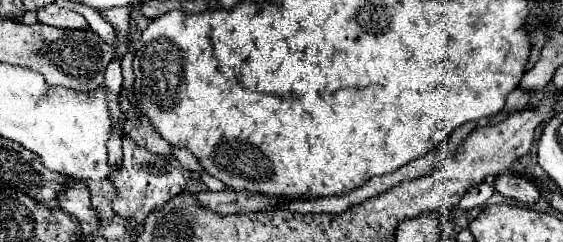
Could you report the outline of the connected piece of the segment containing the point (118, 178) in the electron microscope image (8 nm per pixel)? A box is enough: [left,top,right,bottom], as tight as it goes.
[108,136,186,222]

